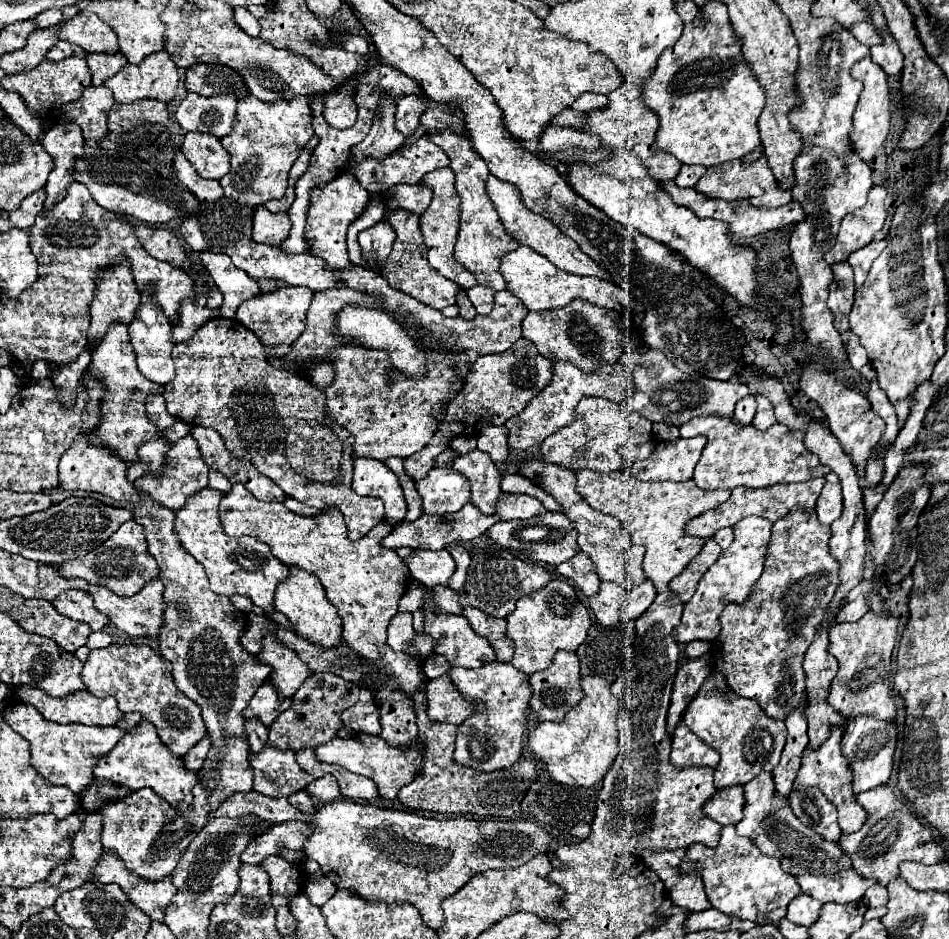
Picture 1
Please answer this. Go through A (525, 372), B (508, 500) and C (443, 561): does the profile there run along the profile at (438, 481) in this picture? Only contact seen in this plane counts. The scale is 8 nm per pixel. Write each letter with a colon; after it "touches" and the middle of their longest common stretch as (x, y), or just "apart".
A: touches (426, 474)
B: apart
C: apart

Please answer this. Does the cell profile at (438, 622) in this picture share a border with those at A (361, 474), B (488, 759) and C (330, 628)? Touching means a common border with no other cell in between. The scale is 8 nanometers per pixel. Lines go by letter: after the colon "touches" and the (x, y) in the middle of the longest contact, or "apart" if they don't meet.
A: apart
B: touches (473, 667)
C: apart

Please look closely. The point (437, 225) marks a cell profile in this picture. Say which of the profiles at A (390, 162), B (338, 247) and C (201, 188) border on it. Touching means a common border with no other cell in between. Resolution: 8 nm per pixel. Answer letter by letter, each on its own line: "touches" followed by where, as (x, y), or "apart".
A: touches (433, 171)
B: apart
C: apart

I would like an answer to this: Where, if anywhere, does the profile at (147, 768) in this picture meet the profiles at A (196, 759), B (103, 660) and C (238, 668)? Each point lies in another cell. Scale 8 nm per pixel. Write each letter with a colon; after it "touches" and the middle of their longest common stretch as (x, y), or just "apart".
A: touches (187, 768)
B: touches (160, 738)
C: touches (164, 798)

